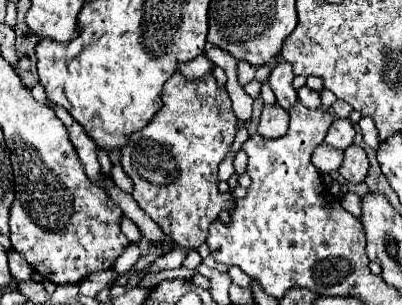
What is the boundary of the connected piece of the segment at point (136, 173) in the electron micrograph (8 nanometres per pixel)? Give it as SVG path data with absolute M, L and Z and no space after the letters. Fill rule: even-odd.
M176 72L176 76L172 76L172 80L164 86L162 102L164 106L156 112L148 126L134 132L126 148L122 148L122 168L134 182L132 196L138 206L162 228L162 232L168 232L176 244L196 250L206 242L208 228L218 218L220 210L234 207L235 198L231 192L218 192L218 164L232 152L236 116L232 112L228 92L216 86L216 78L212 74L204 80L190 82Z

